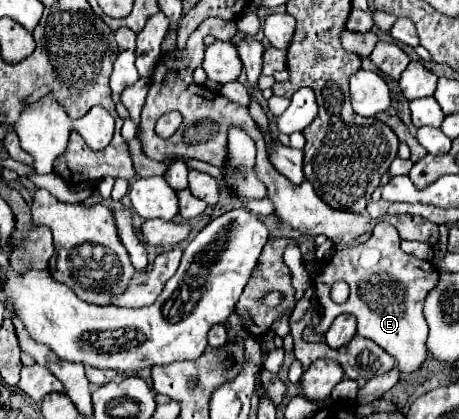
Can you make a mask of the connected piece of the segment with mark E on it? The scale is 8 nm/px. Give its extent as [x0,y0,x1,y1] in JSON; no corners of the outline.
[314,223,440,373]

